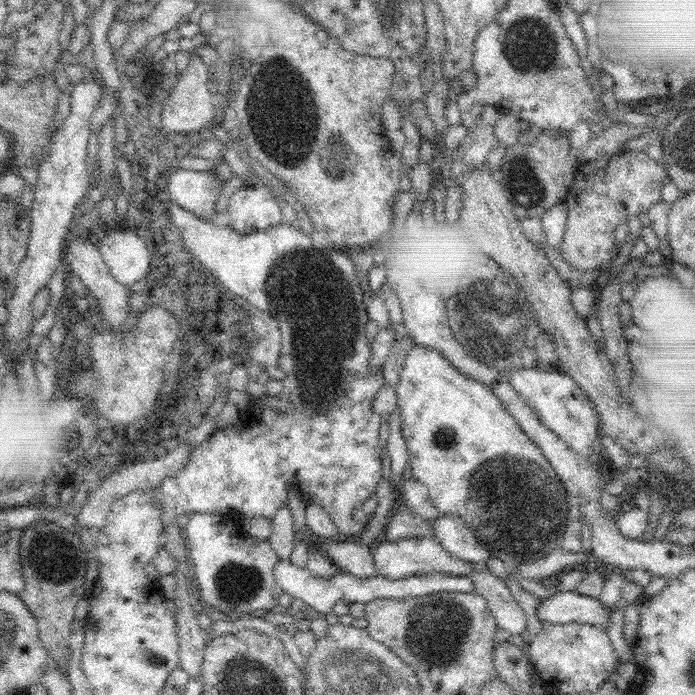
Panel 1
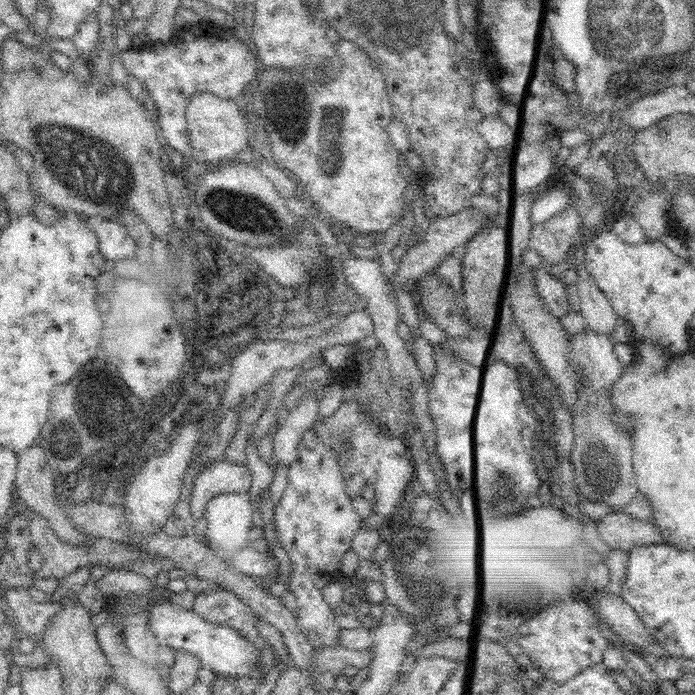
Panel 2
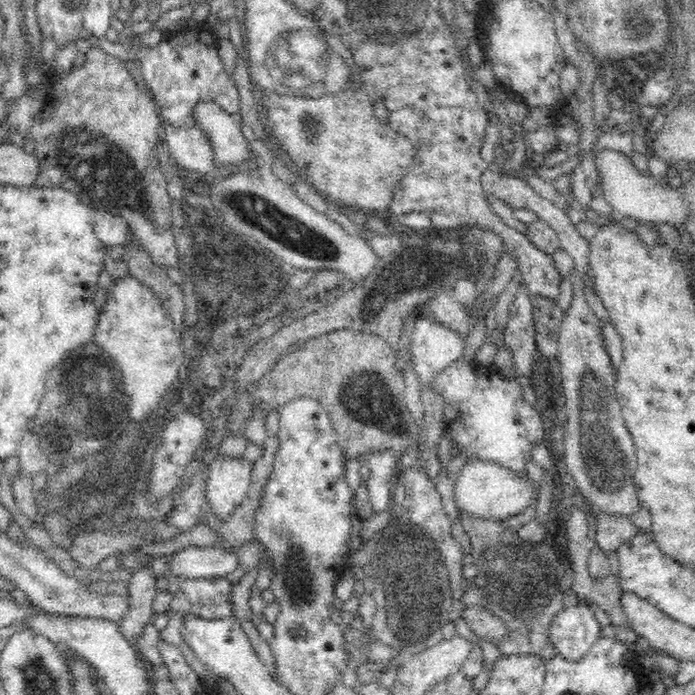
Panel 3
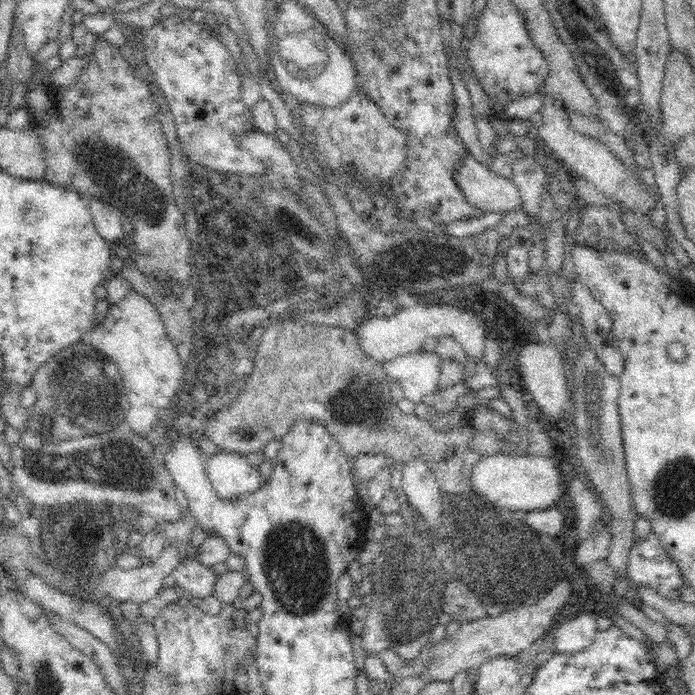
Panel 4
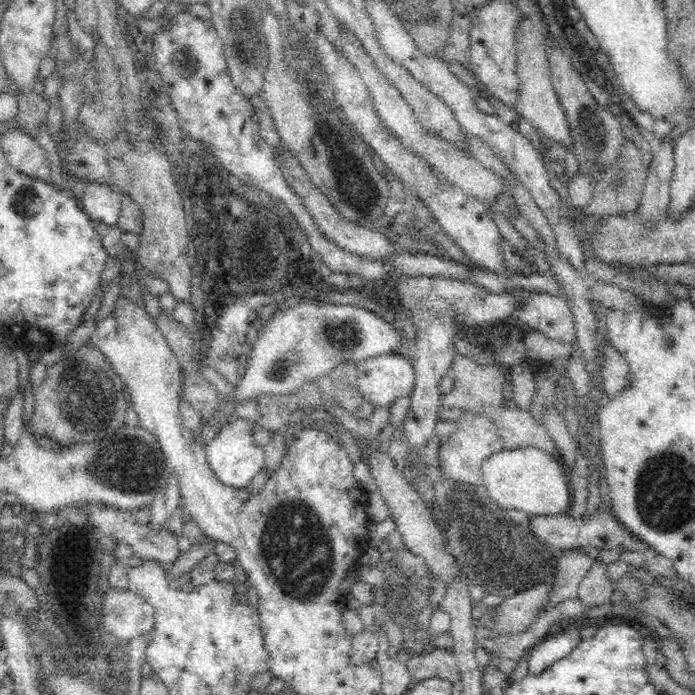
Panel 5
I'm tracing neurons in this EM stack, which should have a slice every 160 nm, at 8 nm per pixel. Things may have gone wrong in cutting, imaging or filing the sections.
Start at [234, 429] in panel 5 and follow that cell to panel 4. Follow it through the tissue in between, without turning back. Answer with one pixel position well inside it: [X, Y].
[233, 477]

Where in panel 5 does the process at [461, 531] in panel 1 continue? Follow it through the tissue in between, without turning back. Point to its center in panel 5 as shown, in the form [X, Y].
[530, 481]

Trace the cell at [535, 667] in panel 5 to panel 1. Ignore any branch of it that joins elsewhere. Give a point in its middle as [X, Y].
[577, 658]

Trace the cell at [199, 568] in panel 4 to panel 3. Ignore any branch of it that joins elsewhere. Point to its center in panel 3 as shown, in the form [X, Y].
[211, 598]

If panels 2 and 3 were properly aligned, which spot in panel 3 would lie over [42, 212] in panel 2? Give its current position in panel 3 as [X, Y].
[38, 210]

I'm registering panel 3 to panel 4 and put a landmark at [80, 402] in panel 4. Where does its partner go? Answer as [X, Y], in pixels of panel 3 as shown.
[84, 406]

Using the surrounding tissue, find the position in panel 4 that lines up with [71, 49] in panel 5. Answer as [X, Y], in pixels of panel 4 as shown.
[73, 40]

